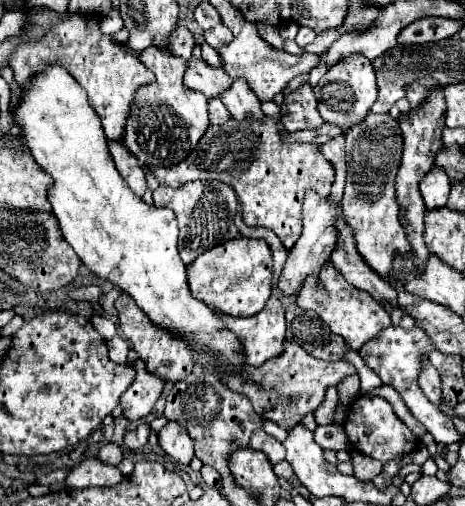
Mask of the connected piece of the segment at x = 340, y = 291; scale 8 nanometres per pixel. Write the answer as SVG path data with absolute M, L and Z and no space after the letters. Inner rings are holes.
M330 261L322 267L322 271L318 275L310 275L310 279L306 279L306 283L296 299L296 305L318 313L320 319L324 323L328 323L328 327L336 335L344 337L346 345L354 351L360 351L360 347L366 341L374 339L382 329L390 327L388 311L384 307L380 307L368 293L358 291L354 285L350 285Z

